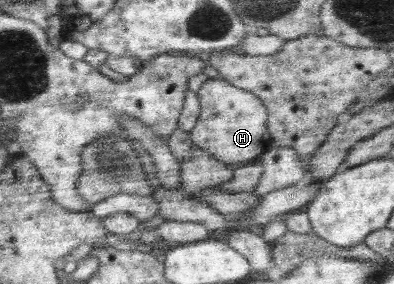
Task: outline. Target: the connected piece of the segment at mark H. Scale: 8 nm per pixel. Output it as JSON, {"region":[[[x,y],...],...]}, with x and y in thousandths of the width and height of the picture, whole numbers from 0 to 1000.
{"region":[[[556,271],[528,275],[497,331],[510,359],[510,398],[500,440],[480,461],[490,511],[538,539],[543,553],[558,556],[581,585],[640,574],[683,532],[695,489],[678,451],[678,377],[645,327],[609,313],[604,303],[584,299],[584,289]]]}

